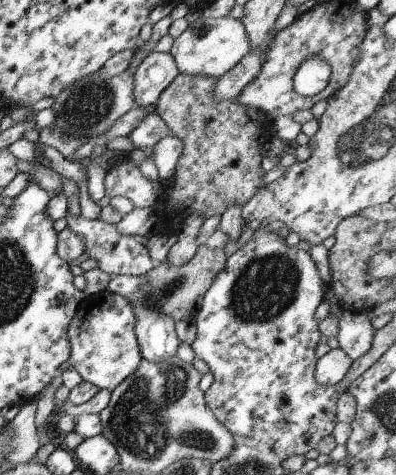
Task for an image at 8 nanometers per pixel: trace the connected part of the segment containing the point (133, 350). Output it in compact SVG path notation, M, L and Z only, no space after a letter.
M107 289L85 296L77 305L66 336L70 345L67 365L75 369L83 382L91 383L98 390L111 392L127 375L135 371L142 357L134 334L133 311L120 295Z

